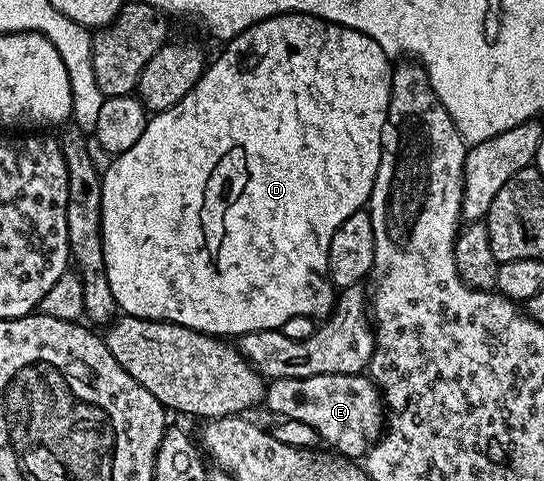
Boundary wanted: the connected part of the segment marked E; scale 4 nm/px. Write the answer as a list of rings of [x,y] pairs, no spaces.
[[[364,373],[274,379],[267,384],[262,403],[274,414],[317,431],[333,452],[353,461],[367,455],[386,430],[384,400],[376,384]]]

